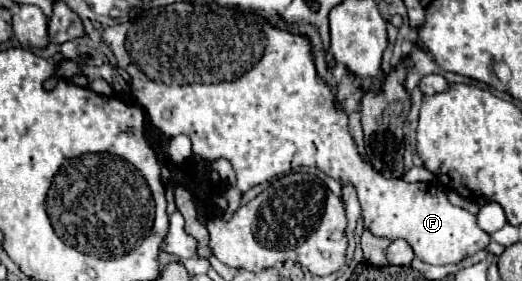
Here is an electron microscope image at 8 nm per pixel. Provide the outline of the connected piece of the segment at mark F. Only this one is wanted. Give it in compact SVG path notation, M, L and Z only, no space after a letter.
M119 24L105 28L103 42L113 50L117 58L117 66L125 68L133 82L133 96L141 104L141 108L147 112L151 124L165 136L175 138L179 134L185 134L191 138L193 154L205 162L213 162L217 158L225 158L231 162L235 174L237 174L237 188L241 192L247 192L251 186L267 182L279 174L293 172L293 168L303 166L315 166L323 170L327 176L339 180L341 184L351 182L357 188L357 196L363 208L363 222L365 228L371 230L375 236L383 236L389 240L403 238L413 248L415 256L427 264L457 264L467 256L475 256L477 252L485 250L491 242L491 236L483 232L477 226L477 218L459 208L453 206L445 192L435 188L433 184L417 182L409 184L403 178L397 180L385 180L377 170L373 170L369 164L365 164L357 152L357 144L349 134L349 122L343 110L331 100L331 88L317 76L311 48L307 38L289 34L287 30L279 30L273 26L267 26L267 50L263 50L263 58L259 60L259 66L253 66L247 74L239 76L235 82L221 82L221 84L163 84L163 82L151 82L135 62L131 62L131 56L127 54L127 30L131 26Z

